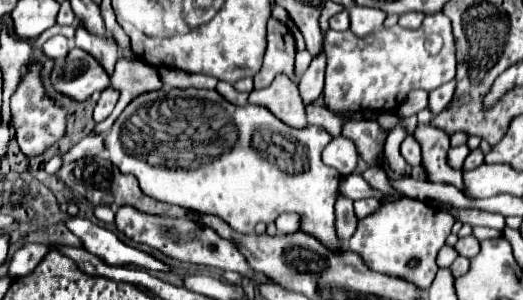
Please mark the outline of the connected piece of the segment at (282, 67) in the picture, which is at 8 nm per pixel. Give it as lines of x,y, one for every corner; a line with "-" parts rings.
269,19
267,23
267,51
261,71
253,77
255,89
267,87
277,75
289,75
289,79
297,81
295,77
295,37
287,29
285,23
277,19

